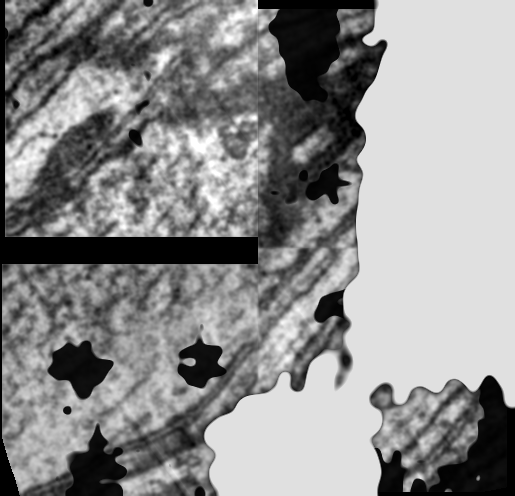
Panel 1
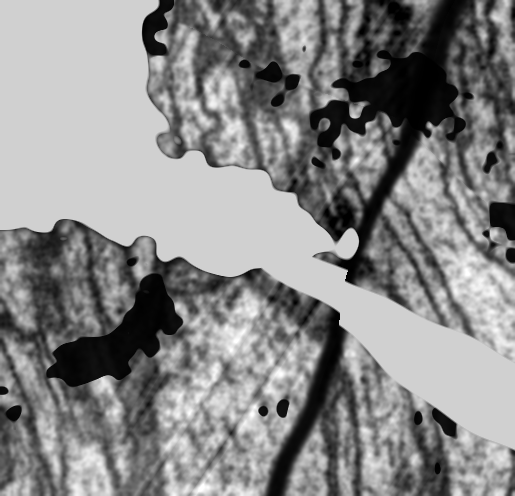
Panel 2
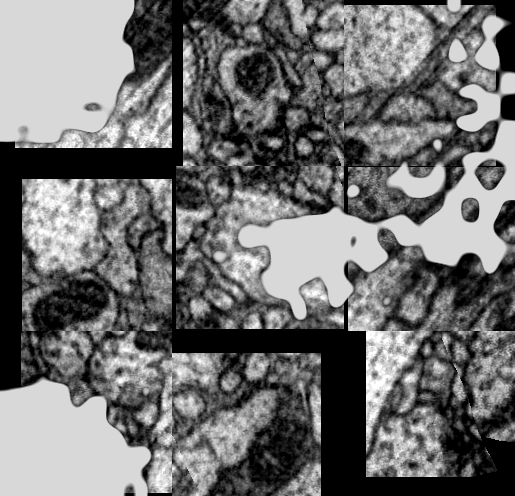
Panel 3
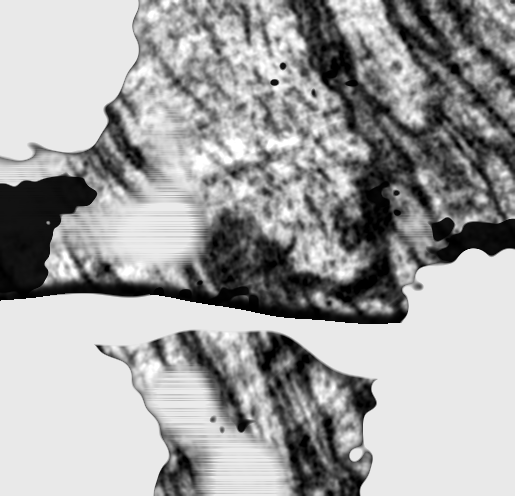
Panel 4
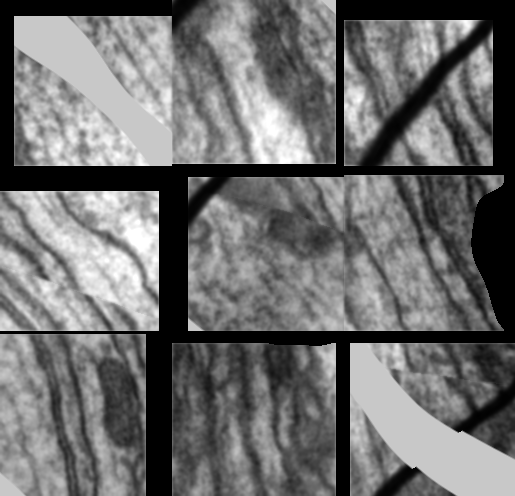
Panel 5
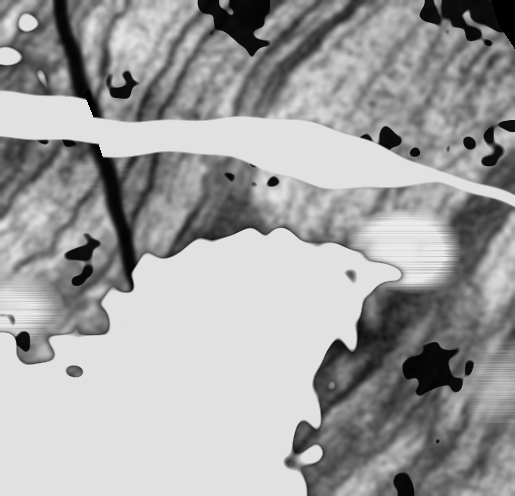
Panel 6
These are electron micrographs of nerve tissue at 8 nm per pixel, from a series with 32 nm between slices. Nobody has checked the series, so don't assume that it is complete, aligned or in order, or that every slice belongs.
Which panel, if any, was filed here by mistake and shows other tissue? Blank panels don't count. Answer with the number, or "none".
3

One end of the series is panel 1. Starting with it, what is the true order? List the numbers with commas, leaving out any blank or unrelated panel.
1, 5, 4, 6, 2

